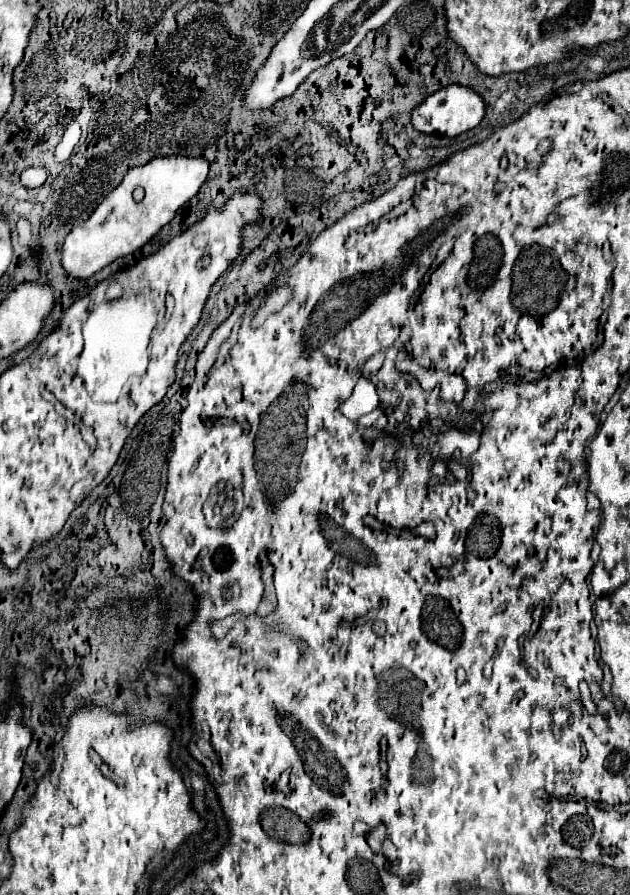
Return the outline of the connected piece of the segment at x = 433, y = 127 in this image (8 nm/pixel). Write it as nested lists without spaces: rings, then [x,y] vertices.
[[[452,83],[452,85],[438,89],[430,97],[426,97],[424,103],[414,109],[412,125],[420,133],[438,133],[438,135],[446,135],[446,137],[456,137],[468,129],[474,129],[484,119],[484,109],[486,109],[486,103],[480,93],[476,93],[470,87]]]

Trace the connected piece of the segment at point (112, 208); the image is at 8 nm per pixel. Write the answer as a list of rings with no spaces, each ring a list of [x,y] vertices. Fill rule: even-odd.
[[[160,155],[156,159],[152,159],[150,163],[146,165],[140,165],[140,167],[132,167],[122,183],[96,207],[96,211],[90,215],[90,219],[86,219],[82,225],[74,227],[66,241],[64,241],[64,247],[62,247],[62,267],[66,271],[68,277],[72,279],[88,279],[92,277],[94,273],[102,271],[106,265],[110,265],[114,259],[118,257],[124,257],[128,253],[134,253],[138,251],[142,245],[146,245],[166,223],[172,221],[172,217],[176,215],[176,211],[186,203],[190,201],[198,189],[202,187],[202,183],[206,181],[208,177],[208,171],[210,171],[210,161],[204,159],[204,157],[192,157],[192,155]],[[134,187],[142,187],[144,189],[144,199],[142,201],[136,201],[132,197],[134,193]]]

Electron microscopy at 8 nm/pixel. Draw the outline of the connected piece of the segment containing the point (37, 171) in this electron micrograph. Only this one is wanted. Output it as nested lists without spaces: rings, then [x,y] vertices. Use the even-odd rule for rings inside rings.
[[[28,167],[22,171],[20,175],[20,181],[26,189],[36,189],[36,187],[42,187],[46,183],[46,169],[44,167]]]

